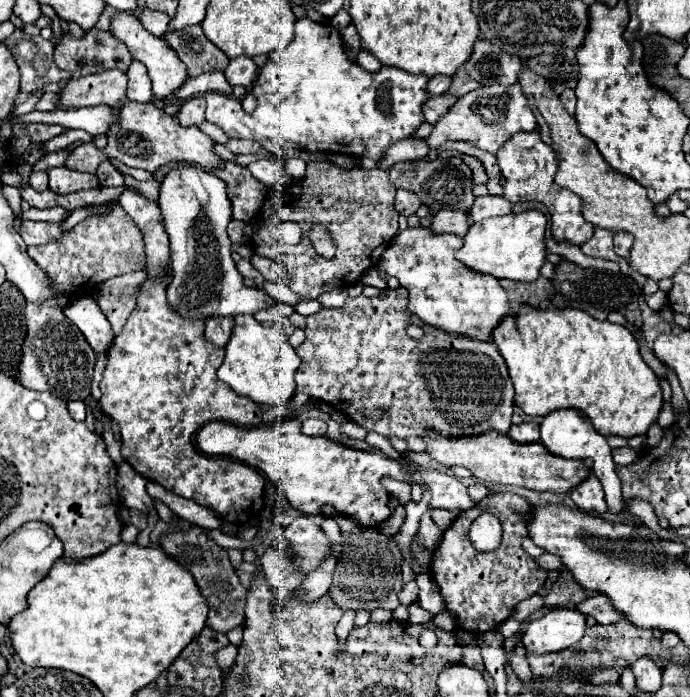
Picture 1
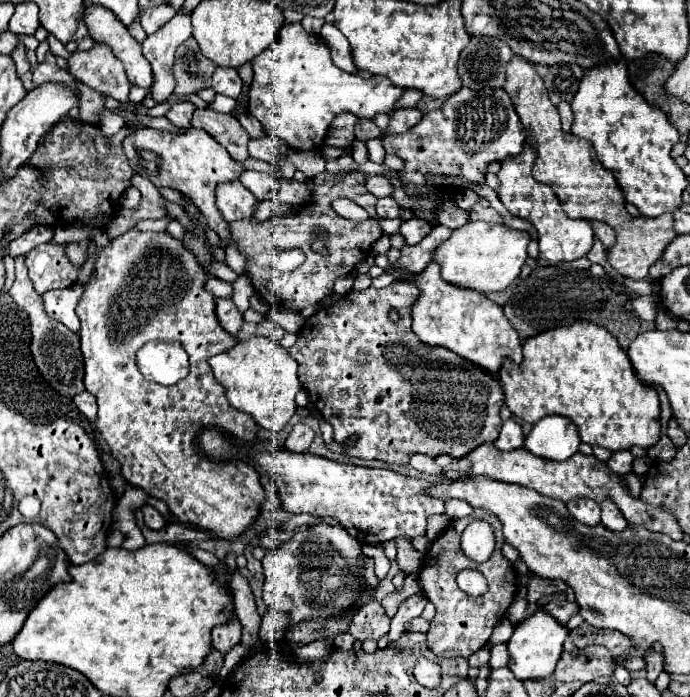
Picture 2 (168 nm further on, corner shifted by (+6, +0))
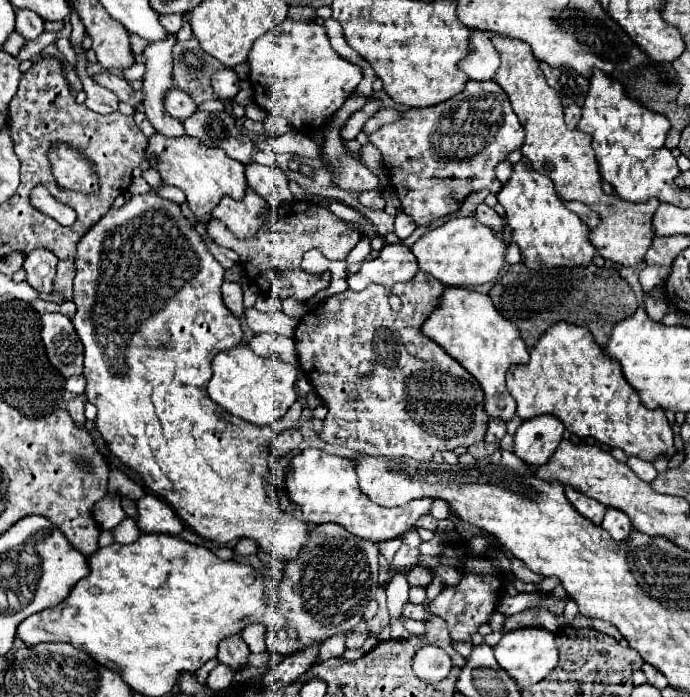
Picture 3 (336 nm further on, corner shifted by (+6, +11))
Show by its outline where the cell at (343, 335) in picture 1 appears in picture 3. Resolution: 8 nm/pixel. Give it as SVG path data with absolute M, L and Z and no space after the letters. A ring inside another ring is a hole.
M418 271L412 281L392 285L390 289L384 287L384 285L368 285L360 293L348 289L340 295L334 295L334 297L326 299L320 305L316 305L310 313L306 313L300 319L300 323L296 327L296 333L294 333L298 361L300 361L300 367L302 367L304 375L310 377L314 389L320 395L320 399L328 405L328 415L326 415L324 427L320 431L322 441L332 443L332 445L342 445L342 447L348 447L348 449L354 449L354 451L362 451L362 453L374 453L374 455L384 455L384 457L412 457L416 461L432 461L432 455L436 451L452 451L458 445L470 447L470 445L476 445L476 443L482 441L482 437L486 433L488 415L482 409L482 389L480 389L480 385L474 381L474 377L470 377L470 373L466 373L466 369L462 369L462 365L458 365L458 361L454 361L450 355L446 355L438 343L430 341L420 331L420 327L422 327L422 305L436 305L436 299L440 299L442 291L444 291L444 285L440 281L434 281L434 277ZM388 293L394 293L396 297L400 297L400 301L402 301L400 311L390 309Z

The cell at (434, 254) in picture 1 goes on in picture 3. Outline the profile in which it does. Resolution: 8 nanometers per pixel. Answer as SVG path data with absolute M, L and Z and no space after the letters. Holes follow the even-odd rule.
M446 287L438 309L424 321L422 333L450 353L450 357L454 357L482 385L484 411L488 417L498 417L502 421L514 417L516 409L514 399L506 389L506 371L512 365L526 365L530 361L530 351L518 329L494 309L486 293Z

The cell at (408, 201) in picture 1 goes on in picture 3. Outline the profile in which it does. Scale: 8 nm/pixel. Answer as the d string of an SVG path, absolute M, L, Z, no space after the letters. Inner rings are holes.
M364 191L358 195L358 201L368 209L384 209L384 197L380 191Z

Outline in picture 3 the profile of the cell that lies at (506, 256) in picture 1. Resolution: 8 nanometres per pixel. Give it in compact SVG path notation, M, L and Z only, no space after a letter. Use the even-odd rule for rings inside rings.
M454 217L422 235L410 247L420 271L434 275L442 285L450 287L476 287L494 281L504 267L504 249L506 243L494 237L490 227L474 221L474 217Z

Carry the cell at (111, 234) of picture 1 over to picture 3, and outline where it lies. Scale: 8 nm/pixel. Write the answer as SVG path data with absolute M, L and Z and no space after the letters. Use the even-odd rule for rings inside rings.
M38 249L24 259L24 269L26 269L26 283L34 287L38 293L50 293L52 291L52 281L56 273L56 263L54 253L48 249Z

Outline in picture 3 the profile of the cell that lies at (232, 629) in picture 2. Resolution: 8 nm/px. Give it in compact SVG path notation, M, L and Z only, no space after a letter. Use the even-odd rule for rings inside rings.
M234 635L226 641L222 641L220 651L218 651L218 661L222 665L228 665L234 671L240 671L240 669L248 667L248 655L250 655L250 651L246 649L240 635Z

